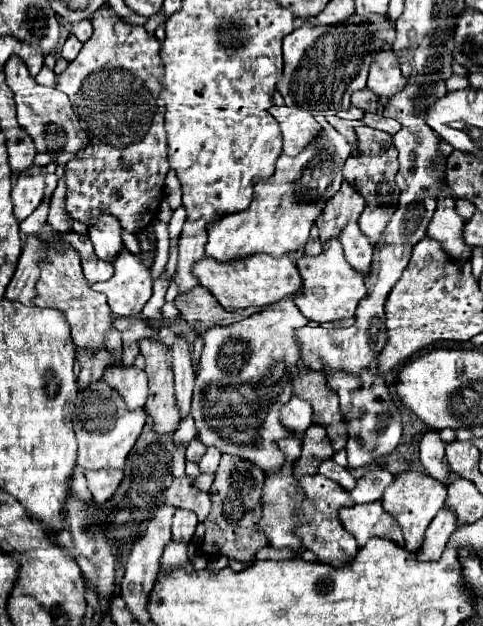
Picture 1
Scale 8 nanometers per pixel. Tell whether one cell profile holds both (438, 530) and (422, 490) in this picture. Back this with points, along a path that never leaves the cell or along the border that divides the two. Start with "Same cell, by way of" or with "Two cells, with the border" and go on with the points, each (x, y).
Two cells, with the border (416, 552), (423, 545), (427, 527), (435, 518), (435, 515), (444, 508)

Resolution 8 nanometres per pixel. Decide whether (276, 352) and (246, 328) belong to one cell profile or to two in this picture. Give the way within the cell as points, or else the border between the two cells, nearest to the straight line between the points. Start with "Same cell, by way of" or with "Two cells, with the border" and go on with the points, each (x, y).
Same cell, by way of (278, 347)

